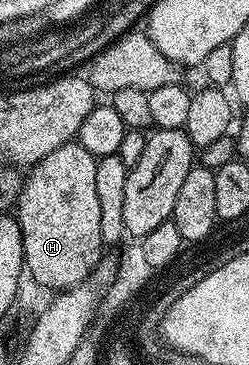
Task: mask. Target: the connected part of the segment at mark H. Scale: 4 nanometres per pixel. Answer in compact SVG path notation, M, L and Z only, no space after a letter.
M72 140L65 143L61 148L57 148L53 152L49 152L49 156L45 156L34 166L30 167L29 173L26 175L23 183L23 190L19 193L19 201L17 203L17 221L19 223L19 231L23 237L23 265L27 266L33 272L33 280L43 285L47 292L62 292L72 290L73 287L80 285L84 281L83 278L95 265L99 262L99 257L103 254L105 243L101 236L101 207L97 205L97 168L95 163L97 158L85 150L78 141Z

